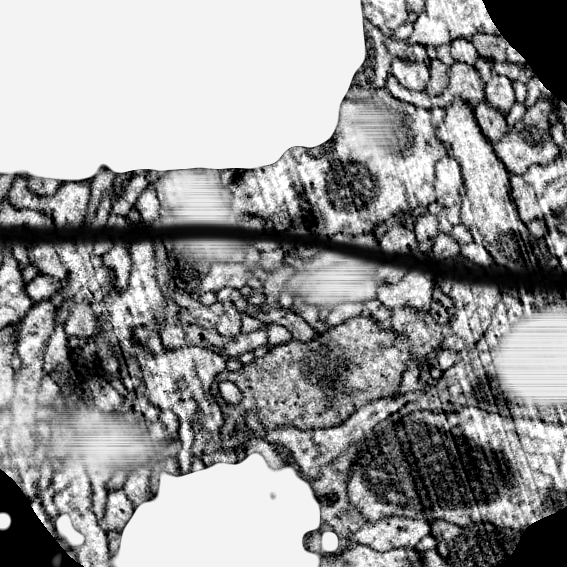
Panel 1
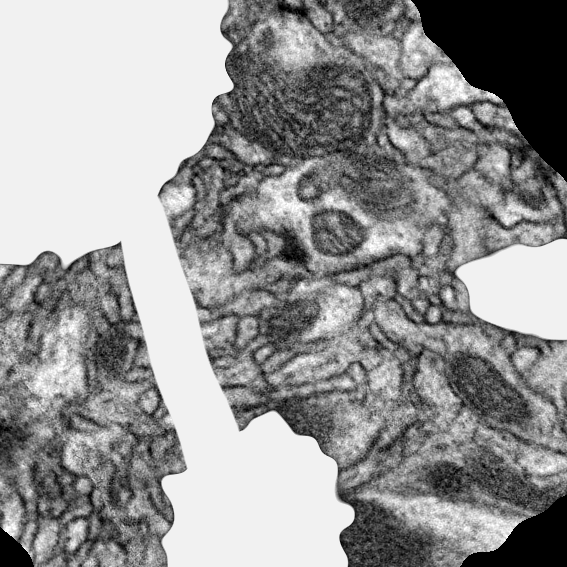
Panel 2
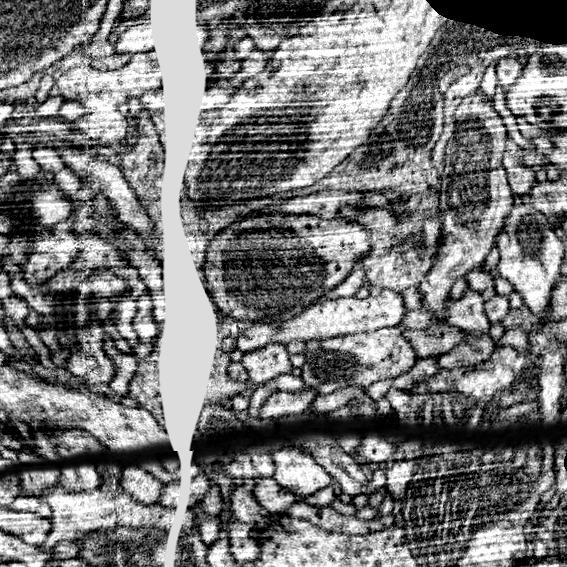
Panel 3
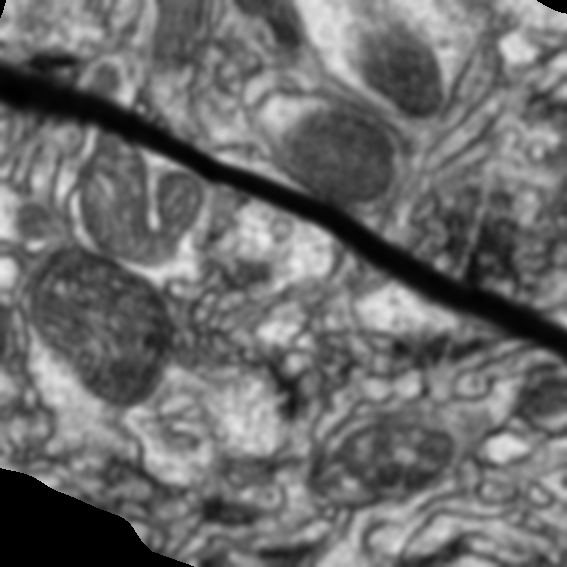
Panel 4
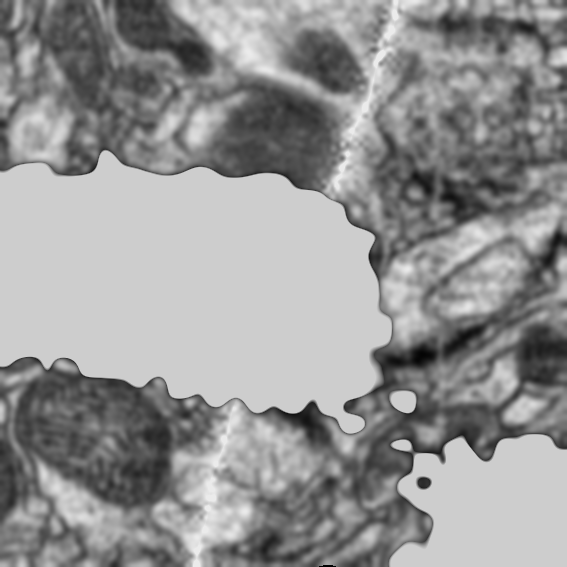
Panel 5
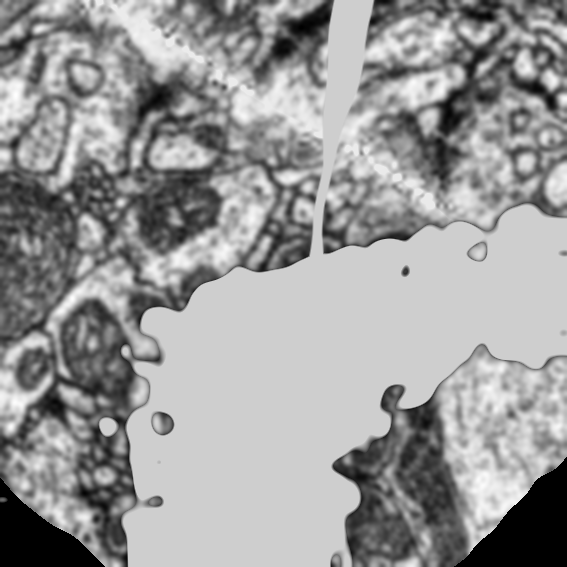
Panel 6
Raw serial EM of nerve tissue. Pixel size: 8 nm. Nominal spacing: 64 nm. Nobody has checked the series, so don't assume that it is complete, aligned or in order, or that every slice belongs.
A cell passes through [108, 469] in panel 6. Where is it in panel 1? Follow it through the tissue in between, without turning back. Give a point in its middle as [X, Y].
[497, 92]

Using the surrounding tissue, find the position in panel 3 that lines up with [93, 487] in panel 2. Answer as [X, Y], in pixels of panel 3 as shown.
[77, 330]

